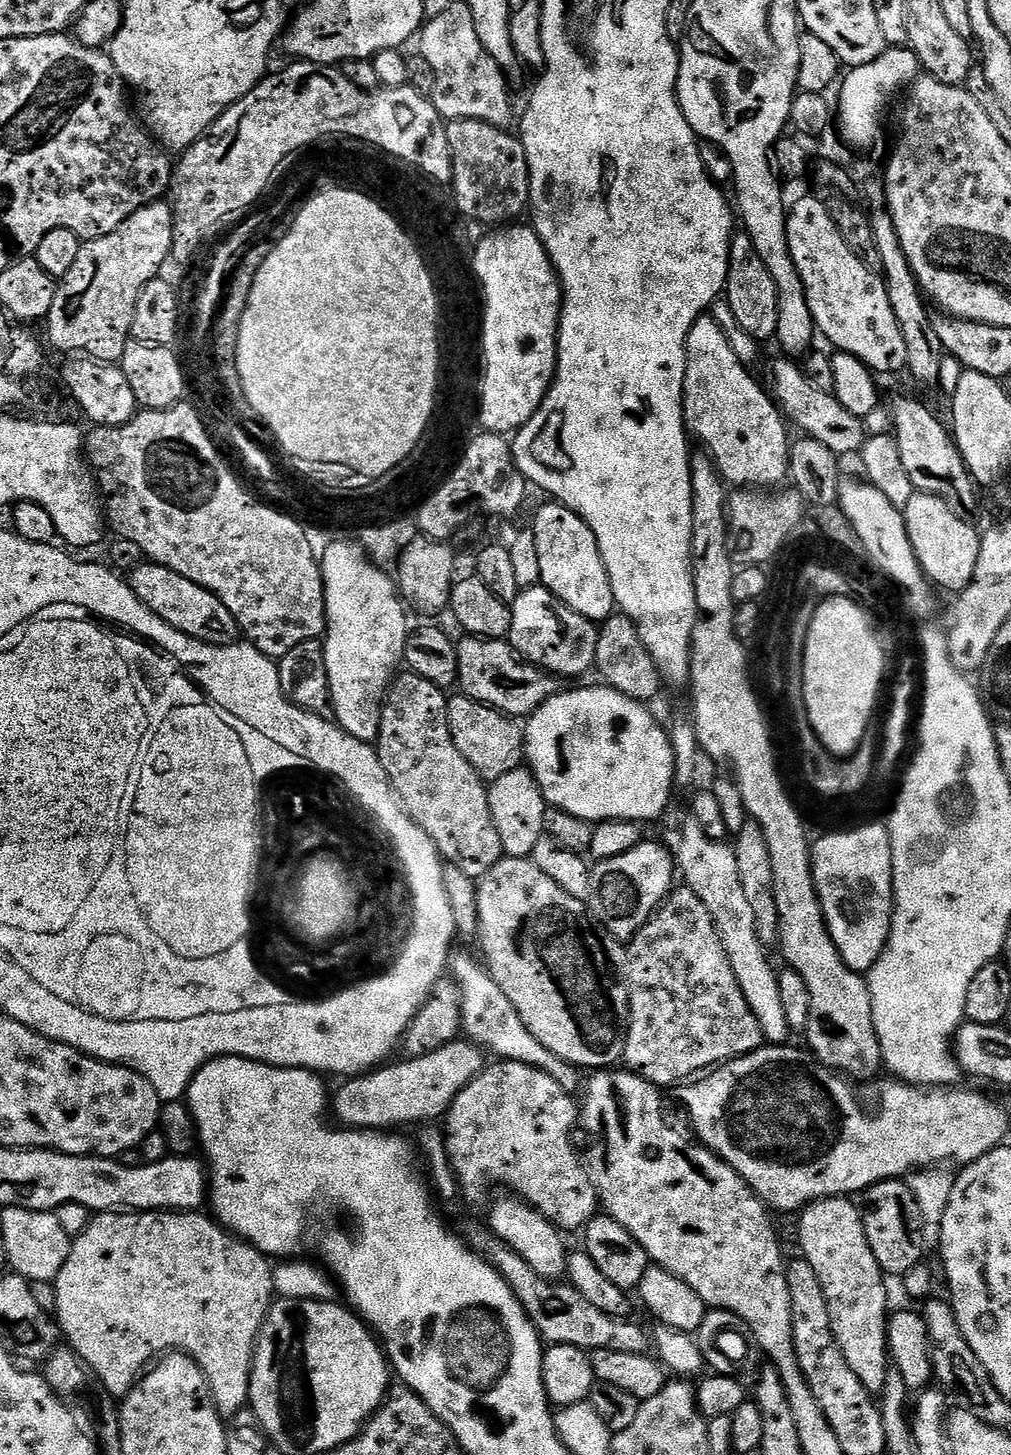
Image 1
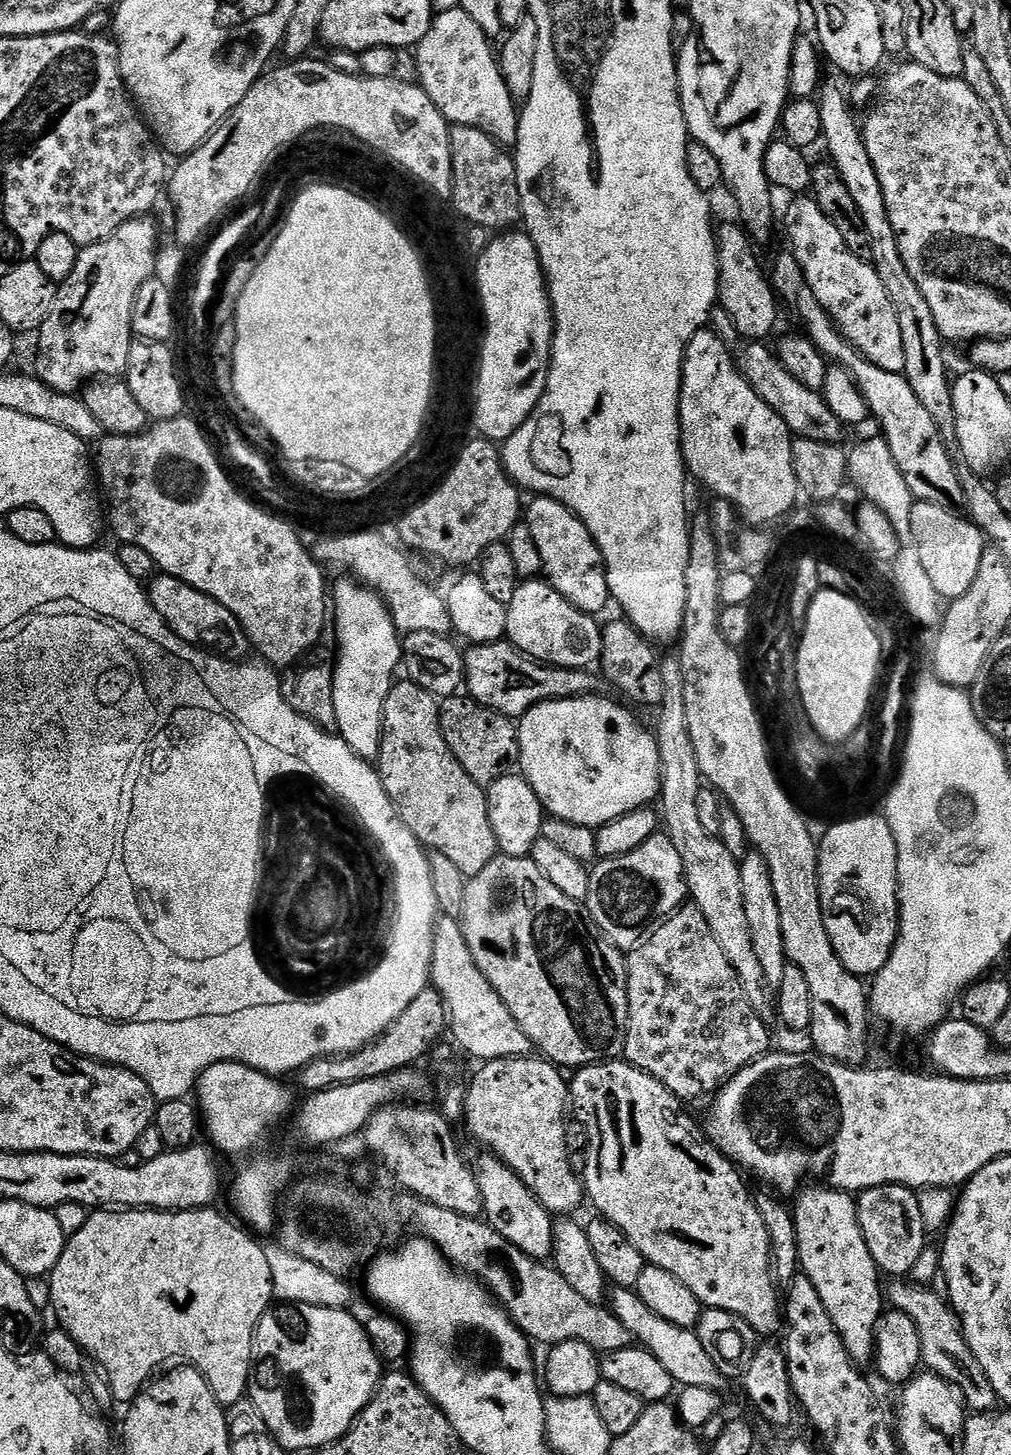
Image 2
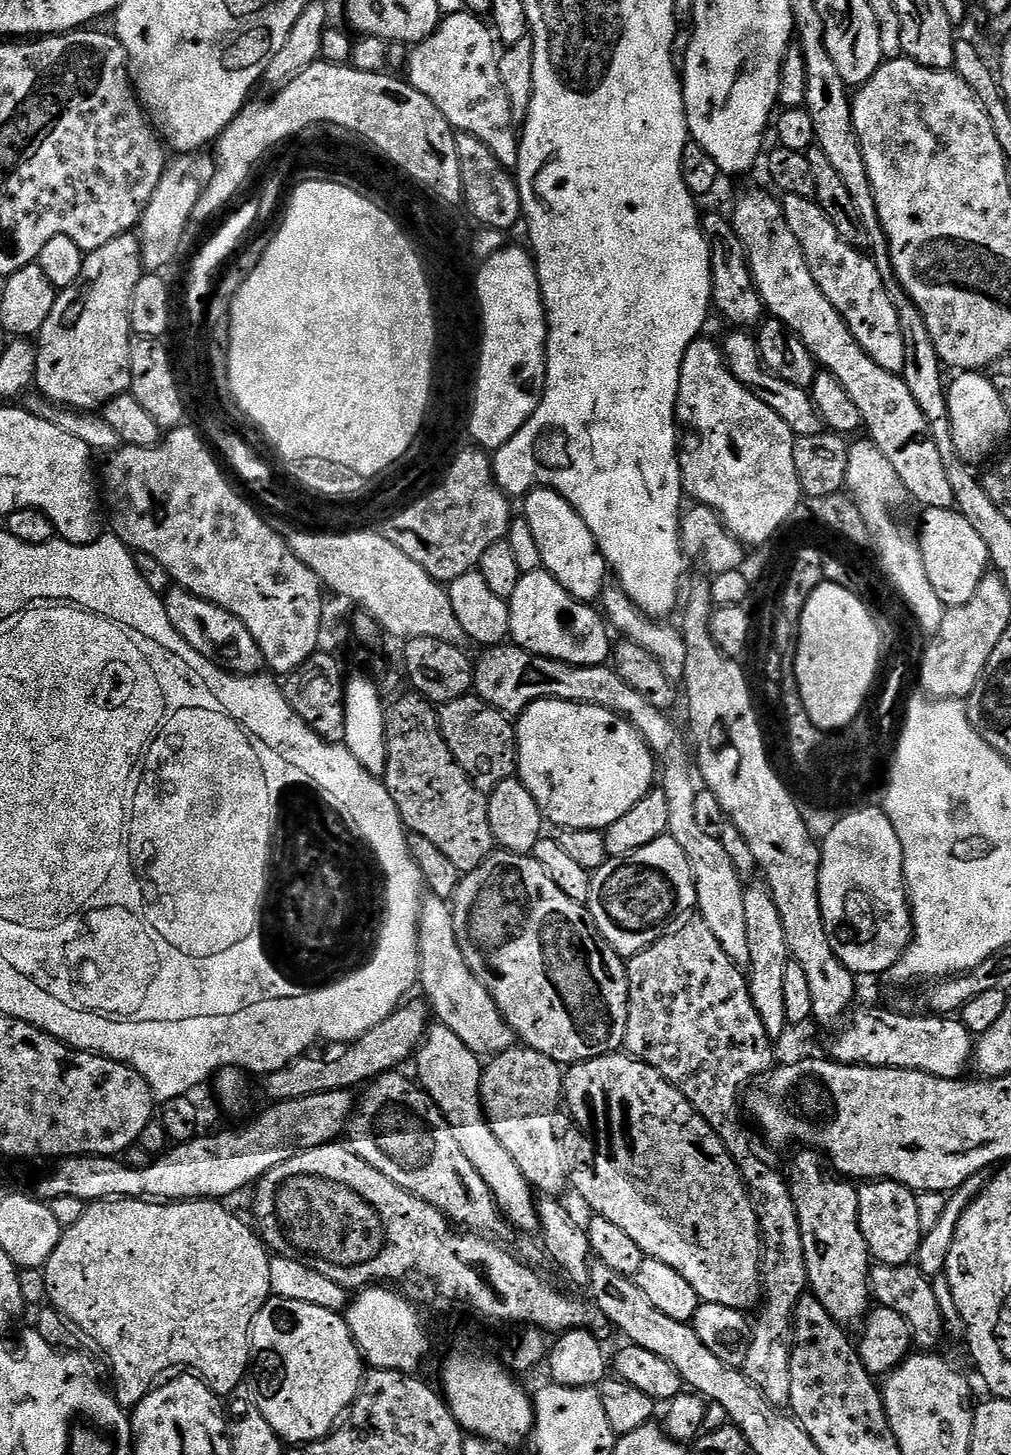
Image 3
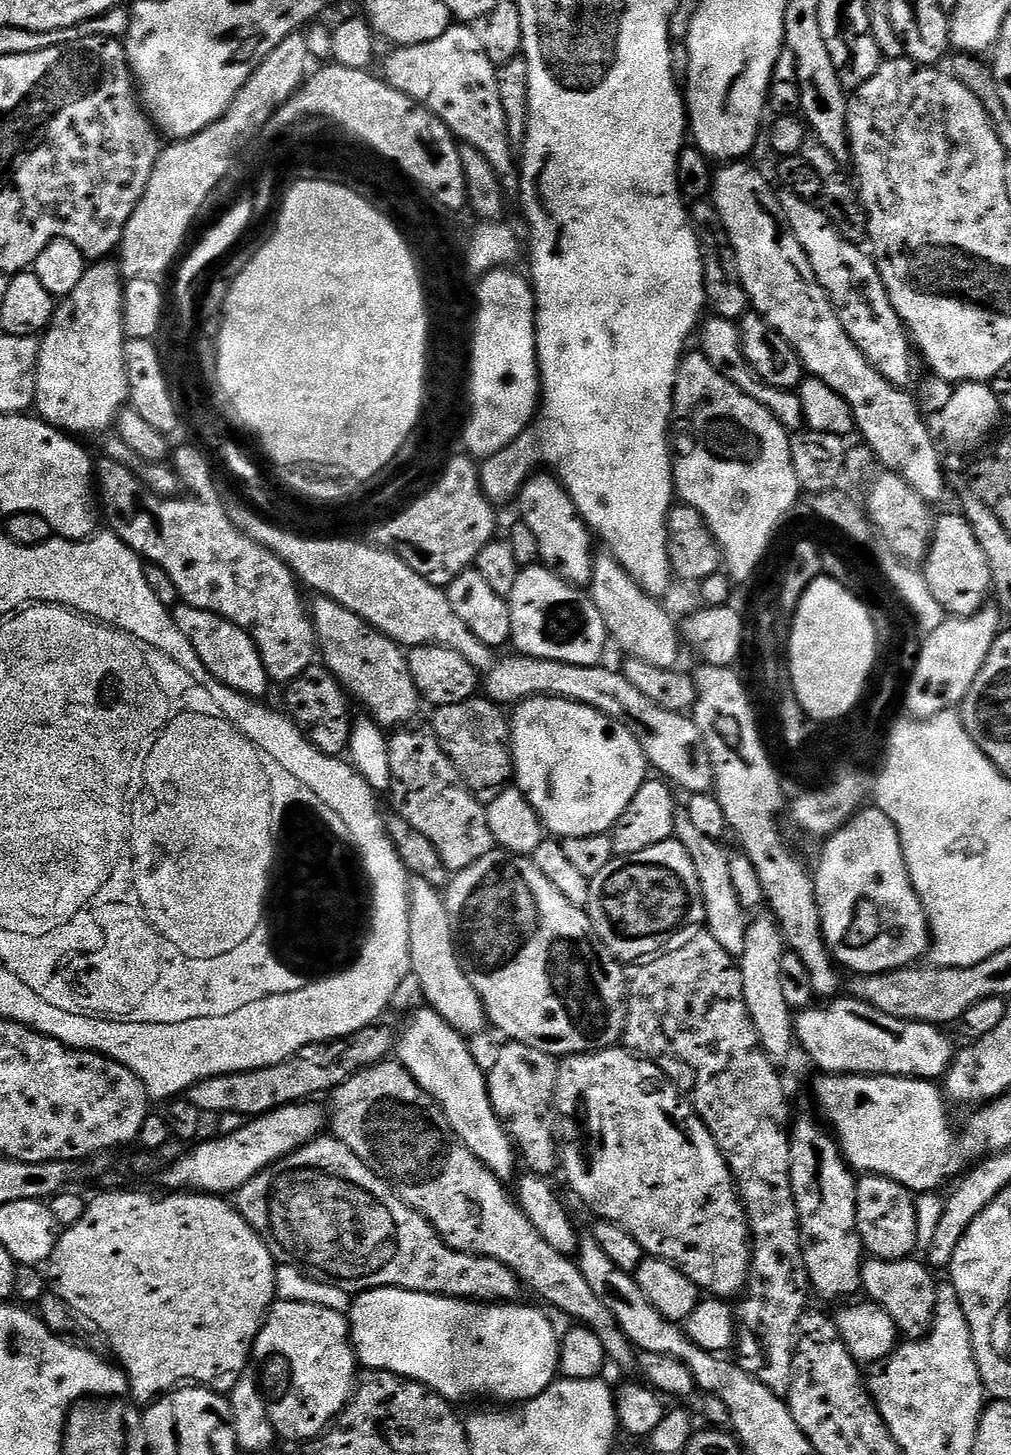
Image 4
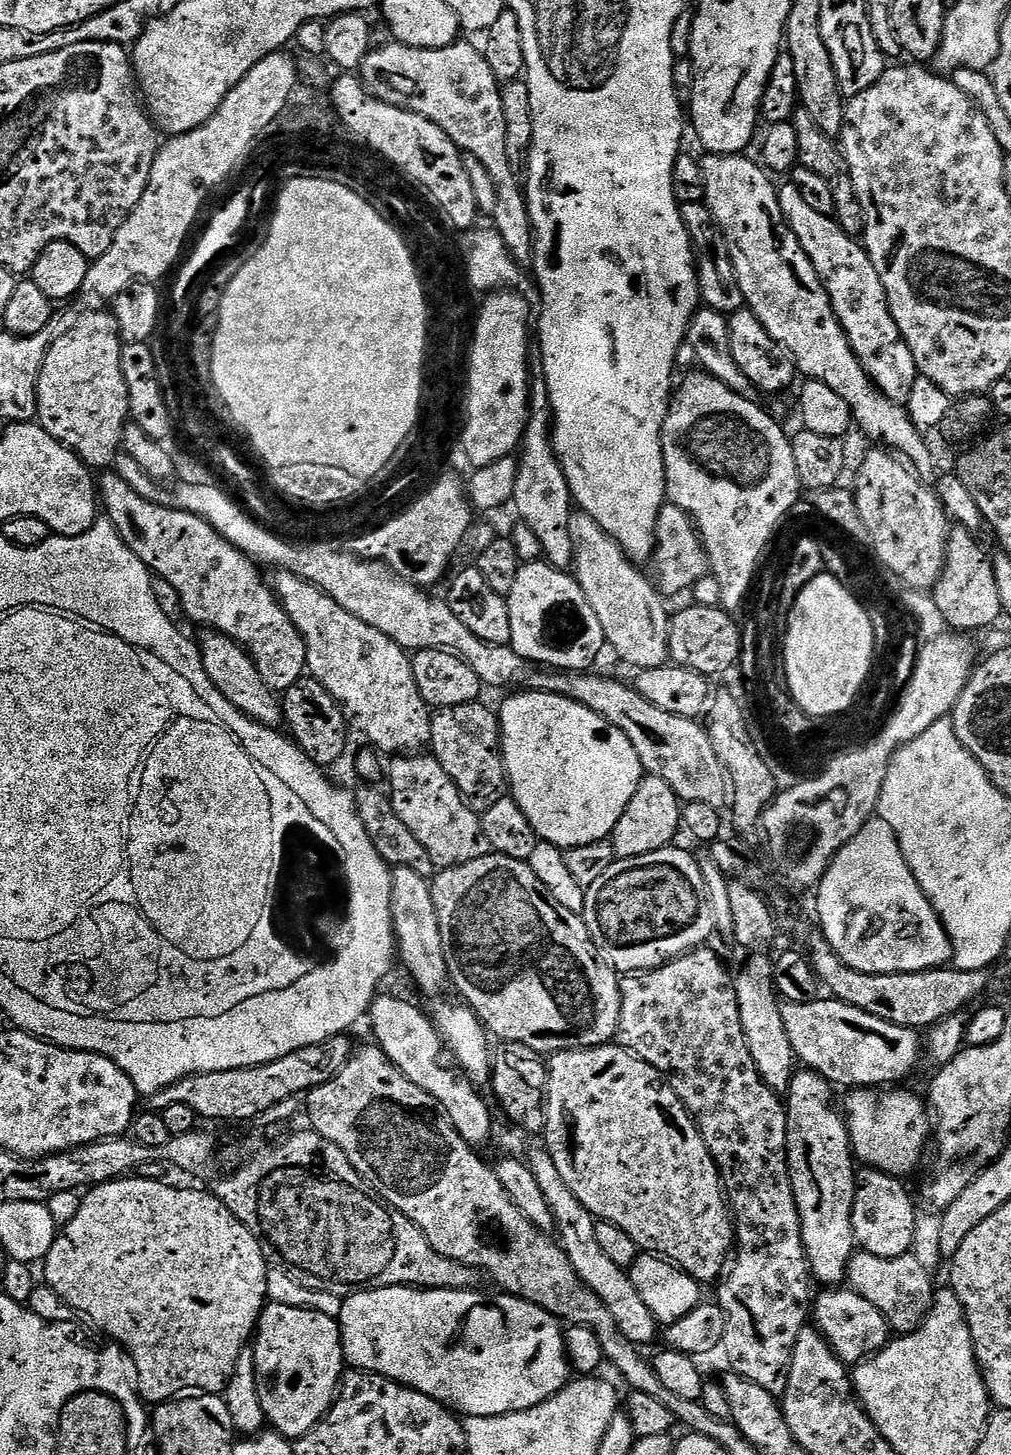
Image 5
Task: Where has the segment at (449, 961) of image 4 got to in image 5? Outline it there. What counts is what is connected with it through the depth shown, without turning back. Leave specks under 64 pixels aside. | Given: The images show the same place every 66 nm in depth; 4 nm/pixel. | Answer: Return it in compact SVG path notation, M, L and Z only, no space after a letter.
M396 868L392 873L392 923L398 945L399 963L404 963L404 968L412 975L413 982L424 992L440 992L444 987L448 988L450 984L448 959L444 953L438 910L432 897L432 885L425 876L409 868Z

